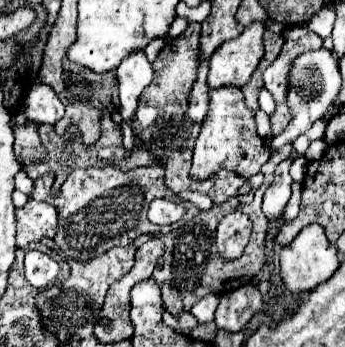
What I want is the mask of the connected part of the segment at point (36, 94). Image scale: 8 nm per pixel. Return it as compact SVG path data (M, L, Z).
M37 83L29 91L25 99L25 111L27 119L33 123L49 123L55 125L63 117L63 103L55 95L55 91L49 85Z

